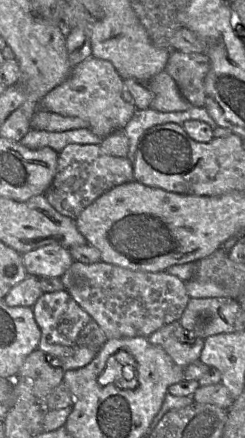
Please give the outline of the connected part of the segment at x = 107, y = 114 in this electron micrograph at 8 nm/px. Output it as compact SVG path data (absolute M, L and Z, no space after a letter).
M91 56L75 65L69 77L40 100L39 110L81 118L89 123L92 133L104 139L116 131L123 131L137 110L133 100L125 99L125 90L124 81L113 64Z

